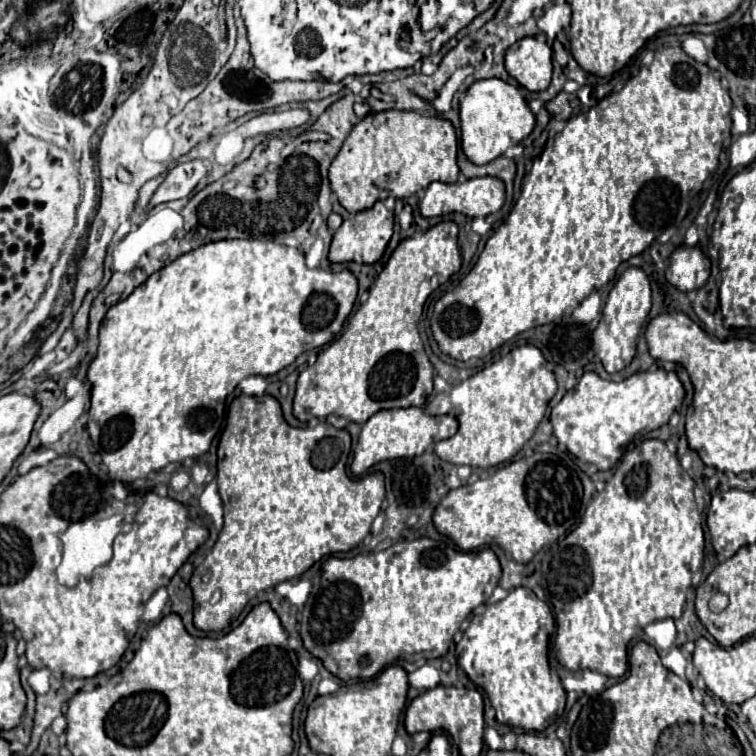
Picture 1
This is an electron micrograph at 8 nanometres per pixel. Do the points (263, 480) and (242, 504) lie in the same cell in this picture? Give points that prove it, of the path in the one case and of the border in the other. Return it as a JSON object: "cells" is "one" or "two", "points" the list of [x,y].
{"cells":"one","points":[[268,484],[255,491]]}

